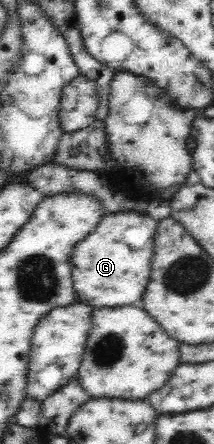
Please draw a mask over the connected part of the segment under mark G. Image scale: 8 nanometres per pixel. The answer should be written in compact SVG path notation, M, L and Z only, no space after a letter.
M140 206L132 213L106 214L84 243L71 252L73 285L78 298L98 308L128 306L142 301L151 278L154 237L158 227L158 220L148 216L145 210L140 211Z

